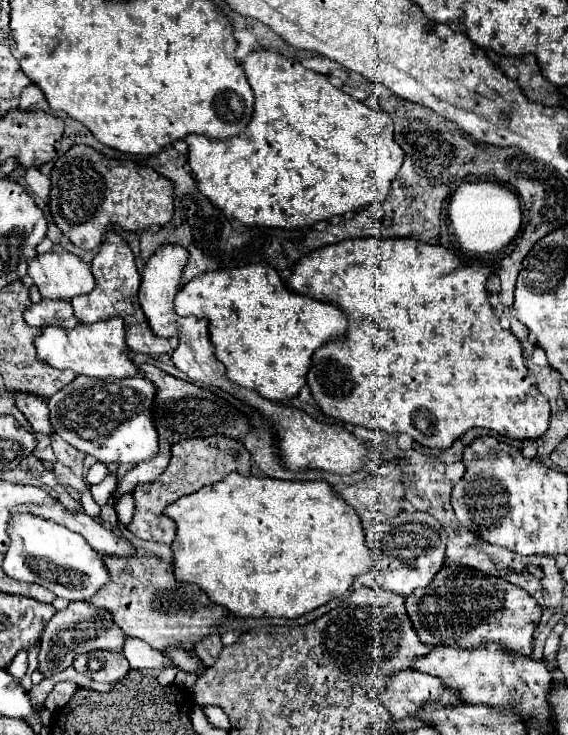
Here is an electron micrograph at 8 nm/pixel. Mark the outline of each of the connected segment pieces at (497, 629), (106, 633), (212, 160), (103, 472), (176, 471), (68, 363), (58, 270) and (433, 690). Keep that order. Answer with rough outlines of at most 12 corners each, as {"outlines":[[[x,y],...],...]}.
{"outlines":[[[446,564],[404,604],[428,646],[498,642],[524,656],[542,608]],[[70,602],[46,624],[38,670],[76,654],[122,652],[124,630],[90,602]],[[274,50],[254,116],[188,134],[238,231],[304,228],[388,196],[388,114]],[[96,462],[86,482],[98,484],[108,476],[106,464]],[[232,438],[172,446],[164,474],[134,488],[128,530],[172,544],[164,508],[180,496],[250,472],[250,452]],[[122,318],[44,326],[38,358],[90,378],[140,370]],[[70,252],[30,262],[42,298],[72,300],[94,288],[90,266]],[[416,670],[390,674],[368,698],[394,718],[412,716],[420,702],[460,702],[438,678]]]}

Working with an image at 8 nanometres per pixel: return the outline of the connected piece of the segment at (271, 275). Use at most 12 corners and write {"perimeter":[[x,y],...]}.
{"perimeter":[[266,264],[204,272],[176,312],[210,320],[228,378],[294,398],[346,314]]}

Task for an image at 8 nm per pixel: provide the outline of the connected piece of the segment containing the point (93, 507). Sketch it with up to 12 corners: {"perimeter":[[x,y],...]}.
{"perimeter":[[89,490],[80,496],[84,512],[98,517],[100,506],[96,504]]}

